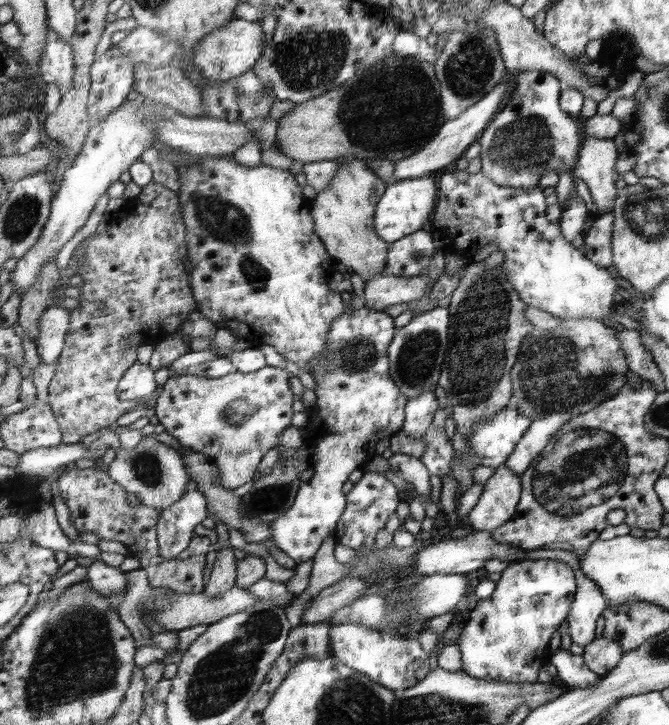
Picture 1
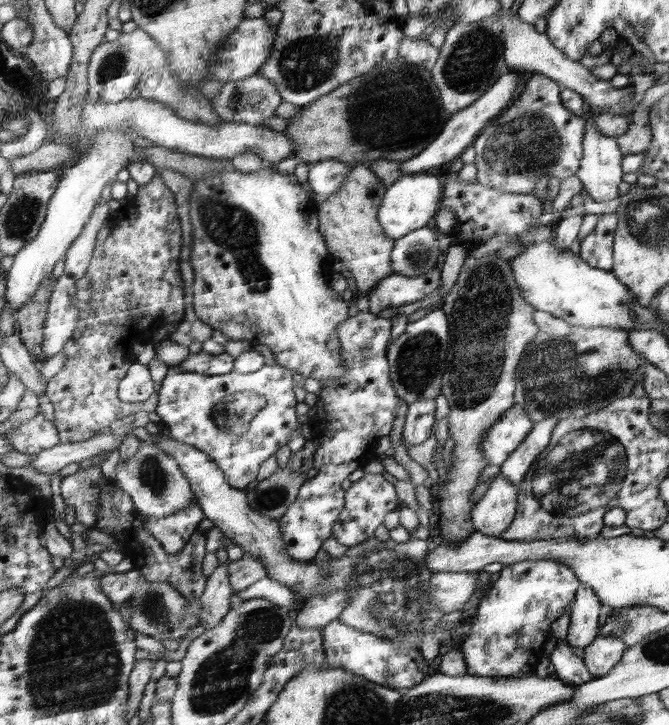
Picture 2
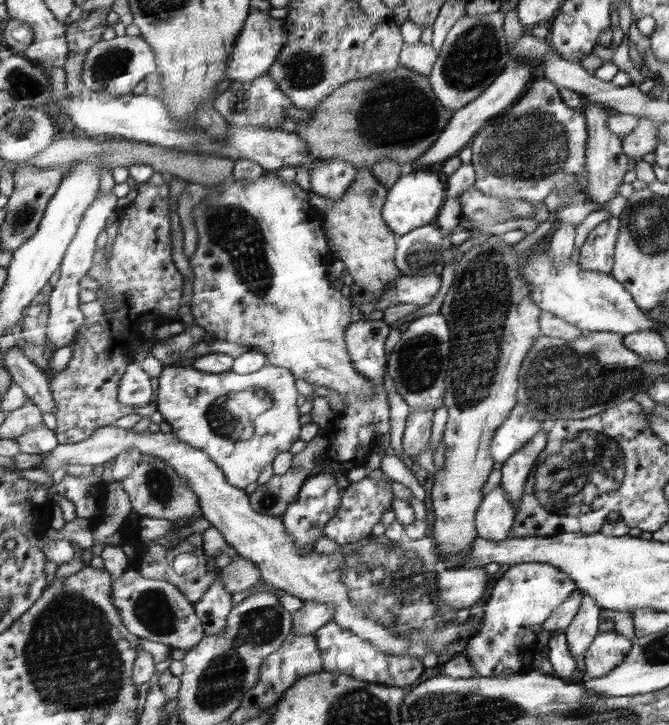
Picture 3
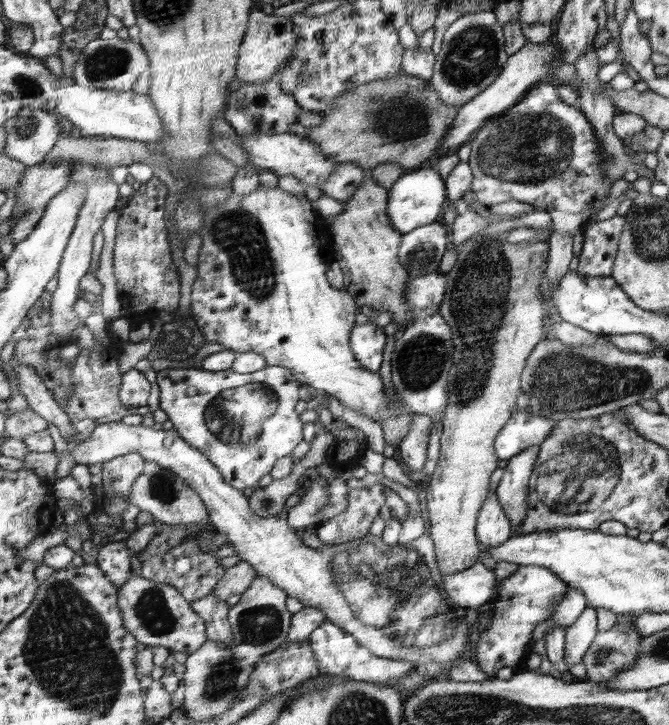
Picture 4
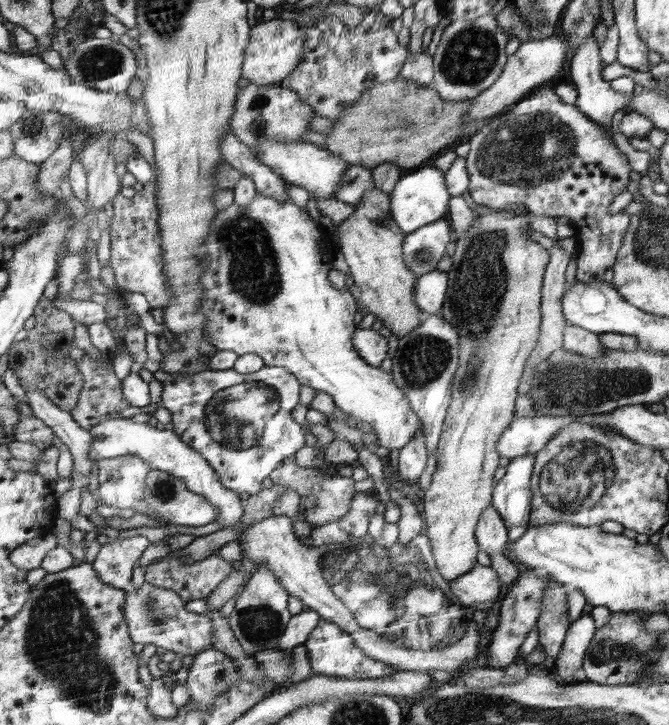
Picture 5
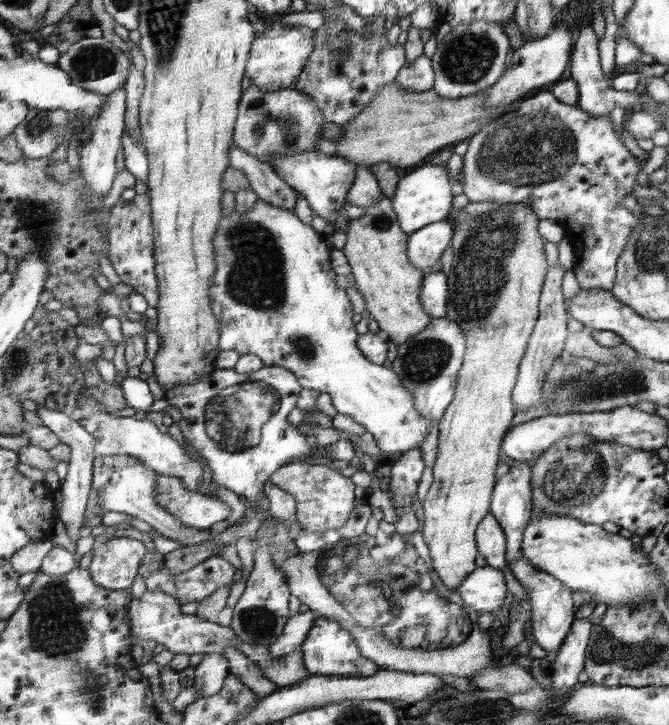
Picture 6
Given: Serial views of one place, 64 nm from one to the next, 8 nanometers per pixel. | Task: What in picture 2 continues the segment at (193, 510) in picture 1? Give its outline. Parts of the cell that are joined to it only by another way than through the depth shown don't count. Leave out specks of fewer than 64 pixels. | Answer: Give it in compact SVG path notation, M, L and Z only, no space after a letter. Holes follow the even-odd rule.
M194 496L187 506L171 516L148 518L147 530L161 543L168 555L176 555L196 535L199 524L204 519L204 512Z

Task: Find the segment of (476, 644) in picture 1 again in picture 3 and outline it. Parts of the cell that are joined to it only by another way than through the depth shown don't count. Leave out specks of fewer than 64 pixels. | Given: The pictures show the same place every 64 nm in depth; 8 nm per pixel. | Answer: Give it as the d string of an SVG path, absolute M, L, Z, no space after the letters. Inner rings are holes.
M532 562L508 568L502 577L494 581L492 592L484 604L479 632L468 640L466 656L474 664L474 670L480 677L502 675L504 670L513 673L534 671L532 662L534 654L538 654L536 644L543 643L545 638L544 622L576 589L574 579L550 564Z

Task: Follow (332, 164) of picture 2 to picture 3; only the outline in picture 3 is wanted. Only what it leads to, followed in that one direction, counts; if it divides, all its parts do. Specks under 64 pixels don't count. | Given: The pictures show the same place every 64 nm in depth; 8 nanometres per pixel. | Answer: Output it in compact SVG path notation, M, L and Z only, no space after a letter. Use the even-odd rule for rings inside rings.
M342 160L321 162L309 173L312 190L324 198L338 199L350 189L356 171L358 168Z

